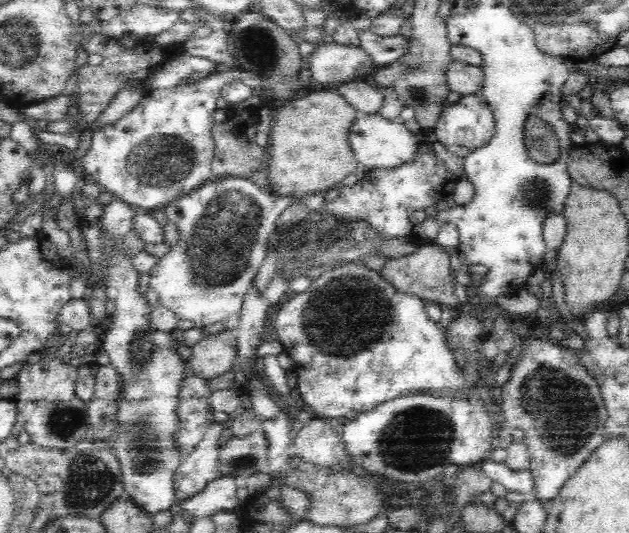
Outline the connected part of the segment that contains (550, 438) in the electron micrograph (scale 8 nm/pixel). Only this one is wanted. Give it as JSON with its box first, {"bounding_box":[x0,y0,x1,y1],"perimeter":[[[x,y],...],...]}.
{"bounding_box":[497,337,608,504],"perimeter":[[[547,337],[530,338],[520,347],[519,358],[511,370],[508,381],[497,390],[499,411],[505,417],[504,424],[511,429],[524,431],[523,442],[528,448],[528,470],[534,478],[534,497],[543,504],[552,502],[562,486],[576,473],[596,447],[605,441],[605,425],[608,412],[597,381],[580,363],[572,348],[562,346]]]}

